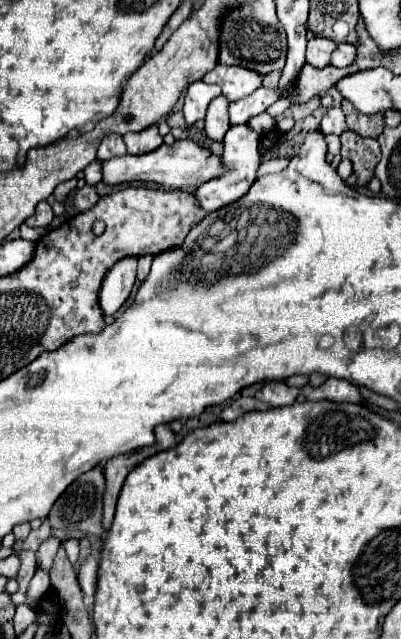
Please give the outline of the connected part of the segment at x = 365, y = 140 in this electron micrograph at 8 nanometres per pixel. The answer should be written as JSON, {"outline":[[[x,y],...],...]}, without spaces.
{"outline":[[[354,131],[342,135],[342,157],[348,157],[358,175],[358,185],[364,187],[374,175],[374,167],[380,159],[380,145],[372,137],[360,137]]]}

